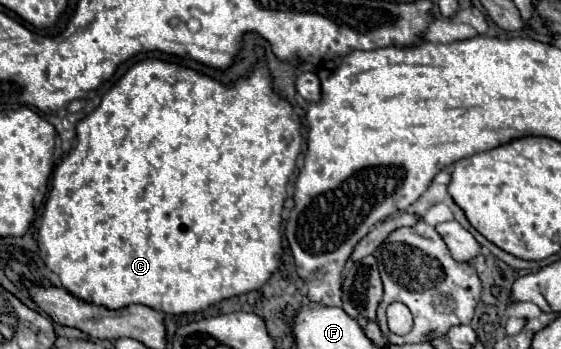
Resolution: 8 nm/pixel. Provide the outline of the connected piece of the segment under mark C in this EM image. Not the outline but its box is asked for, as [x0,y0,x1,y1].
[38,60,302,314]

